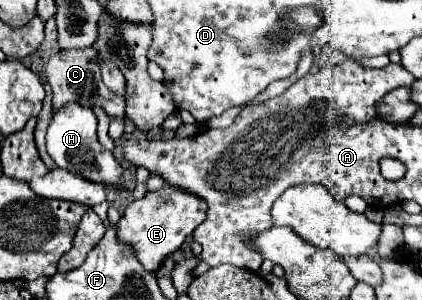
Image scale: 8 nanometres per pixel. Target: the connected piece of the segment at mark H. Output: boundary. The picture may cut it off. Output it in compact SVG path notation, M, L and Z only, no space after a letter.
M71 102L63 110L59 110L51 118L51 124L47 130L47 150L59 168L67 168L75 176L81 174L89 182L99 182L105 188L111 188L115 192L123 192L123 188L121 188L123 166L113 156L113 152L107 152L99 144L99 140L97 140L97 116L91 108L77 106L77 102Z

